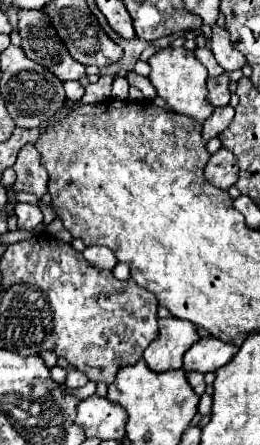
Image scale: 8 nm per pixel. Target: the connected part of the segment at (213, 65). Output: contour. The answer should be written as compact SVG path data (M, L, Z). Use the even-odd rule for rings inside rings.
M196 47L194 49L194 55L208 69L210 77L216 77L216 75L222 75L224 73L224 69L218 65L218 61L214 59L214 55L212 55L212 51L208 47Z

